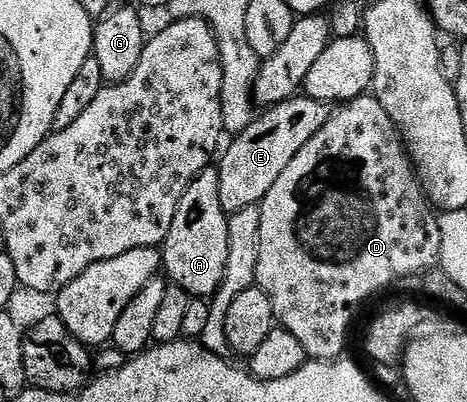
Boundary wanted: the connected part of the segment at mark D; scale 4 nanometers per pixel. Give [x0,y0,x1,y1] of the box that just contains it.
[256,98,440,360]

